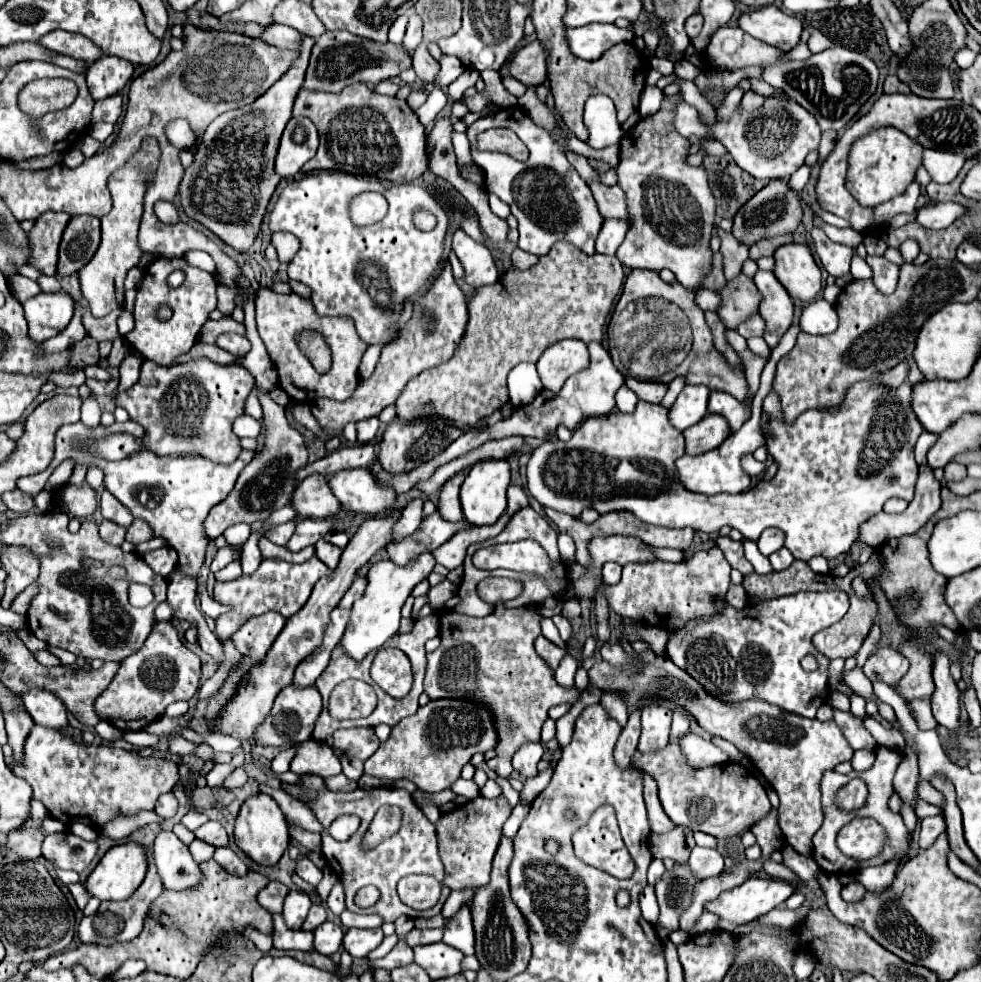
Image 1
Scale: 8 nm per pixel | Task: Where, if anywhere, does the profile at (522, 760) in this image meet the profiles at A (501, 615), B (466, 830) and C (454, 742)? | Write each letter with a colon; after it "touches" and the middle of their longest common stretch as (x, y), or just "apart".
A: touches (529, 741)
B: apart
C: apart

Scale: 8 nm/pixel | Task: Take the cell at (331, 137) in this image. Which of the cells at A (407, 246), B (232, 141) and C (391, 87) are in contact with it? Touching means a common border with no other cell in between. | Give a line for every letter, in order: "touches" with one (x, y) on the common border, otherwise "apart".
A: touches (342, 171)
B: touches (294, 101)
C: touches (380, 93)

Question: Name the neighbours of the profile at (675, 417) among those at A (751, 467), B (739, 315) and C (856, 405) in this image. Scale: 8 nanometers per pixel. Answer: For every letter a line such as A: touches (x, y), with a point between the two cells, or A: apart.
A: apart
B: apart
C: touches (671, 423)

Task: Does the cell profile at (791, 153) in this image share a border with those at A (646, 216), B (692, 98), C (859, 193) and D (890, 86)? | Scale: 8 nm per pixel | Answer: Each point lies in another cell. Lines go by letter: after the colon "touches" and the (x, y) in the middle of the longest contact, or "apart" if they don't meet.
A: touches (673, 124)
B: touches (691, 105)
C: apart
D: apart

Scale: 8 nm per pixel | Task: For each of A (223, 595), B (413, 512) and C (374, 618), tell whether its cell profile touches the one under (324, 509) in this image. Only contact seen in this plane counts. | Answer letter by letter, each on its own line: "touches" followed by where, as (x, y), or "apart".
A: apart
B: apart
C: apart

